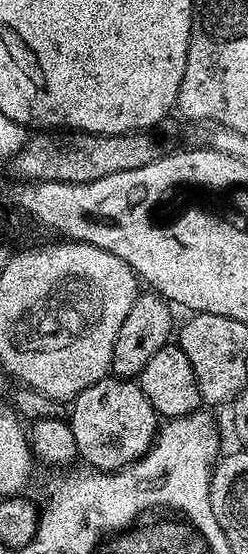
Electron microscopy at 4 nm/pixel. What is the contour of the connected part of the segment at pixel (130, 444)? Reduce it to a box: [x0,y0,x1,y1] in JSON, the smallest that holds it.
[71,376,159,471]

